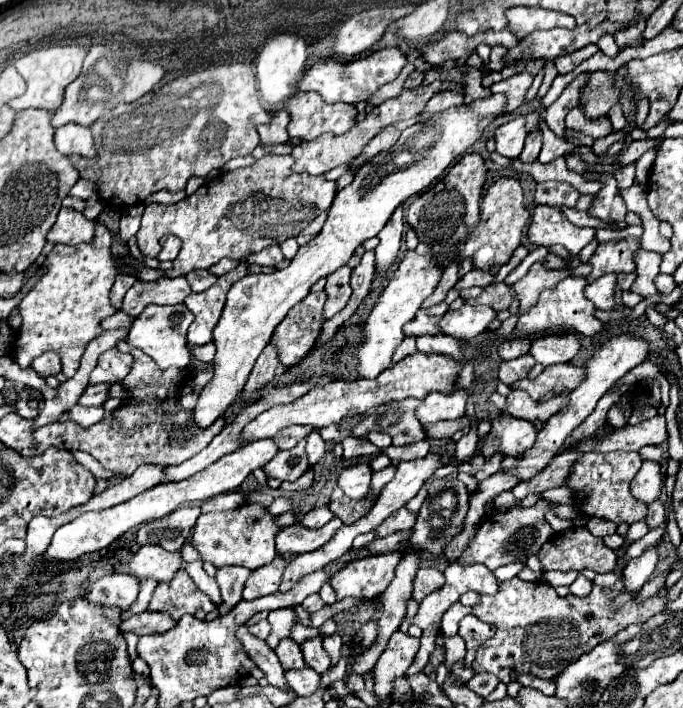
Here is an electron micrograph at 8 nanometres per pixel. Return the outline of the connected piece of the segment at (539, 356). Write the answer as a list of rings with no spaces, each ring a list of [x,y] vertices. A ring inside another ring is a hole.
[[[561,333],[561,335],[545,335],[537,337],[531,345],[531,355],[535,357],[535,367],[531,369],[531,379],[535,379],[545,367],[557,365],[557,363],[569,363],[577,351],[579,351],[579,341],[573,333]]]

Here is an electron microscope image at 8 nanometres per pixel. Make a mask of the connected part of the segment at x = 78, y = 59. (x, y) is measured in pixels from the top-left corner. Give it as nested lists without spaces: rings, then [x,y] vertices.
[[[67,45],[67,47],[49,47],[49,49],[39,49],[31,51],[15,61],[15,69],[21,73],[21,77],[27,83],[27,91],[13,99],[9,107],[15,111],[27,109],[27,107],[39,107],[39,109],[49,109],[57,111],[63,103],[63,91],[65,87],[75,81],[81,73],[81,63],[87,55],[87,47],[77,47],[77,45]]]

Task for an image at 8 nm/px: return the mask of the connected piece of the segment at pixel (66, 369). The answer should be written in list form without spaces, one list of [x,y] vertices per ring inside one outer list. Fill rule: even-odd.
[[[97,223],[95,237],[91,243],[81,243],[75,247],[55,245],[53,251],[45,257],[43,269],[45,271],[43,271],[41,279],[29,289],[29,293],[21,299],[21,303],[17,307],[19,315],[23,317],[23,323],[21,323],[21,327],[17,331],[17,339],[15,339],[15,359],[21,367],[29,367],[31,361],[35,357],[39,357],[41,353],[55,351],[61,357],[63,375],[67,379],[71,379],[79,367],[79,359],[81,359],[87,343],[103,333],[101,321],[119,311],[109,303],[109,291],[115,281],[115,265],[111,259],[111,233],[109,233],[109,229],[101,223]]]

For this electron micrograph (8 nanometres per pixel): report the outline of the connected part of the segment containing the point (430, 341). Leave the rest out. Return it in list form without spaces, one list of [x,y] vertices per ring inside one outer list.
[[[417,335],[415,341],[417,341],[417,351],[423,351],[423,353],[445,353],[445,355],[451,355],[453,359],[459,359],[459,361],[463,359],[459,341],[451,339],[447,335]]]

